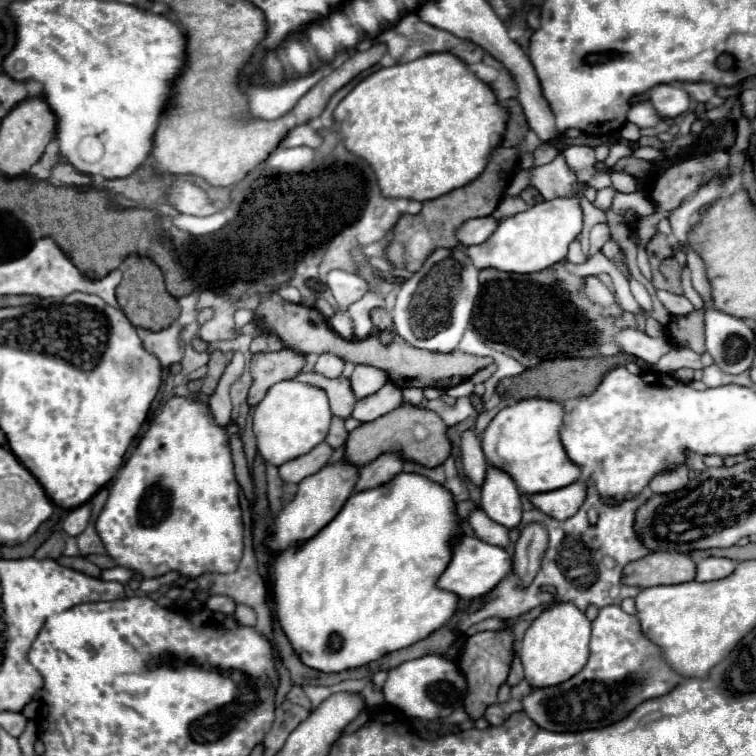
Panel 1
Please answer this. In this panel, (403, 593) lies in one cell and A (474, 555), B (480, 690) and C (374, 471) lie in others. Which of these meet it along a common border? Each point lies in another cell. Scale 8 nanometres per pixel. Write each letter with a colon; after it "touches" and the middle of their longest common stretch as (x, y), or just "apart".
A: touches (446, 567)
B: apart
C: touches (378, 486)

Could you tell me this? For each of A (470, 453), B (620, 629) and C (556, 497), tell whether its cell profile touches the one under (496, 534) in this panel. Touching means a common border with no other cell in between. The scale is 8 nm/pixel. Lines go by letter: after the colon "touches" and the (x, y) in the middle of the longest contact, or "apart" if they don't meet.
A: apart
B: apart
C: apart

